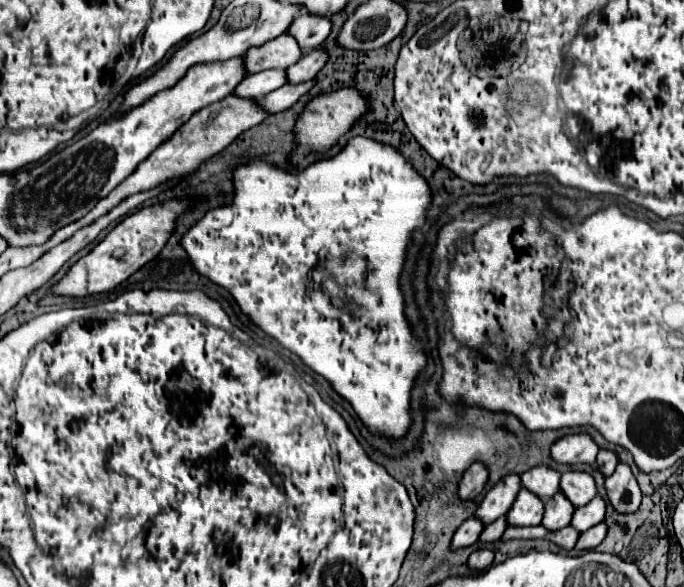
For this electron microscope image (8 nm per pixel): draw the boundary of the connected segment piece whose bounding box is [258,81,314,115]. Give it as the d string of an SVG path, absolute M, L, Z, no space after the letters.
M308 81L308 83L302 83L298 87L290 87L288 83L282 85L280 89L264 95L262 99L258 99L258 105L268 113L268 115L274 115L274 113L280 113L280 111L286 111L288 107L292 107L304 93L310 91L310 87L314 85L314 81Z

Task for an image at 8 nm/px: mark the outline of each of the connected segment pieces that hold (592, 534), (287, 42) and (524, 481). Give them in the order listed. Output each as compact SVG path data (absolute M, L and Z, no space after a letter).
M600 523L596 527L590 527L588 531L584 531L580 537L578 537L578 543L576 543L576 549L578 551L588 551L588 549L594 549L606 535L606 525Z
M280 35L264 47L252 47L252 51L244 55L244 71L252 75L266 69L288 69L300 57L302 51L296 47L296 41L290 35Z
M538 465L520 475L520 485L530 493L534 493L536 497L540 497L542 501L548 501L554 493L558 493L558 483L560 473L546 465Z

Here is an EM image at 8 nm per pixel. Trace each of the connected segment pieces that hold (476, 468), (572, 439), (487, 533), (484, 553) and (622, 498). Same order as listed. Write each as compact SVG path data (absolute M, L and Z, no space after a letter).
M472 463L470 469L464 471L464 475L458 483L458 497L460 499L474 499L482 491L486 479L488 479L486 467L482 463Z
M586 433L562 437L550 449L550 457L556 463L562 463L562 465L594 463L596 461L596 453L598 453L598 445Z
M500 517L500 519L496 519L494 523L490 523L488 527L482 529L478 541L480 543L494 543L494 541L498 541L502 537L504 529L506 529L506 523L504 523L504 517Z
M478 549L478 551L474 551L474 553L470 555L468 567L470 567L472 571L486 571L486 569L492 565L492 561L494 561L494 555L492 555L490 549Z
M626 463L616 465L616 471L610 477L606 477L604 487L606 487L608 499L616 513L630 515L630 513L638 511L642 493L640 493L638 483Z

